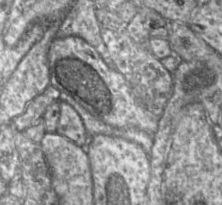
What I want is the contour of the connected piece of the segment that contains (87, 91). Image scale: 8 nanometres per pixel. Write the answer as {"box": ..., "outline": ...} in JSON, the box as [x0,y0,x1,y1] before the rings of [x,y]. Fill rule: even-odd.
{"box":[49,36,159,135],"outline":[[[75,36],[54,38],[49,46],[50,86],[72,97],[92,115],[116,128],[135,127],[153,135],[159,117],[148,111],[135,97],[125,77],[110,68],[85,40]]]}

